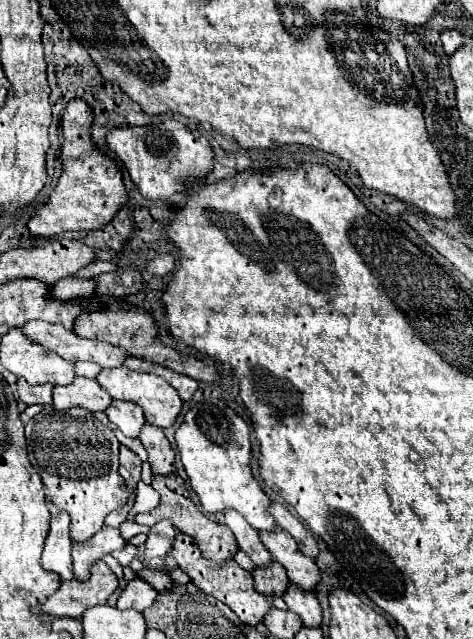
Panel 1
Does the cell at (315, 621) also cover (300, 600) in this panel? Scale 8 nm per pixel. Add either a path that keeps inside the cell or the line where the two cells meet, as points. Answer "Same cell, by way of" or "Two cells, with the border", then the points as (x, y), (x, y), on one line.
Same cell, by way of (310, 620)

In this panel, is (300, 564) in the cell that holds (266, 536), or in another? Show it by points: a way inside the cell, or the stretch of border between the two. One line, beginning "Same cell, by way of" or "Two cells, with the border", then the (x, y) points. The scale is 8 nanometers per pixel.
Same cell, by way of (290, 558)

